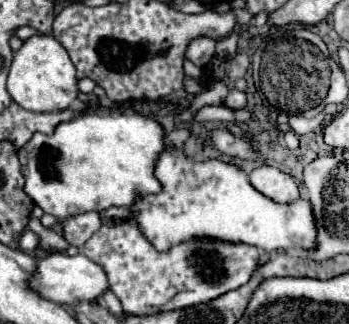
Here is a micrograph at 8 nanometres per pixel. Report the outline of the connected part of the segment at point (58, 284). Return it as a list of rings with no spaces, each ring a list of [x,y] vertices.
[[[49,253],[43,259],[37,261],[37,271],[29,279],[31,287],[45,299],[51,299],[55,303],[67,303],[77,305],[81,301],[97,301],[107,289],[107,273],[101,265],[87,259],[85,255],[67,255],[67,253]]]

